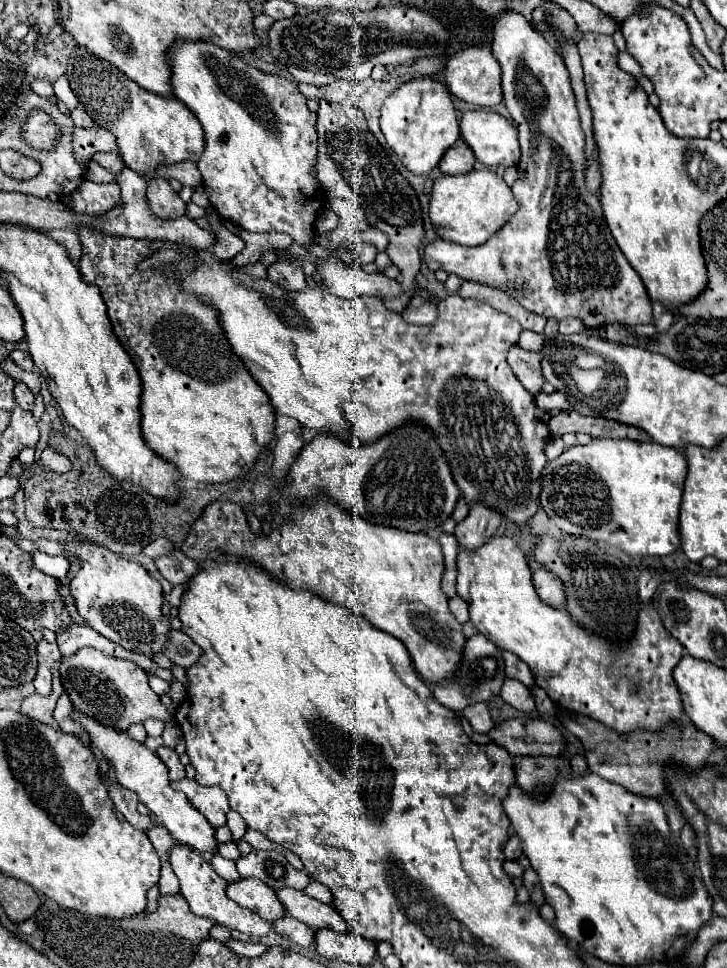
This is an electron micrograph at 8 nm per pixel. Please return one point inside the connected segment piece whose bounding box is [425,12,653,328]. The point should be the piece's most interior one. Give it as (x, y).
(556, 255)

